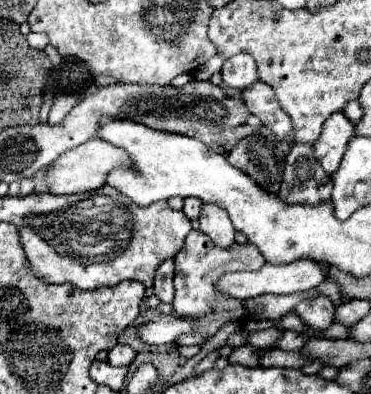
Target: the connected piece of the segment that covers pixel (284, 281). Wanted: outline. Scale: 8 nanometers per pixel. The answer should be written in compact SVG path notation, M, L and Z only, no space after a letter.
M297 260L297 262L291 262L291 264L283 264L279 268L271 268L271 264L265 262L265 266L259 268L257 272L231 272L231 274L225 274L219 280L217 290L221 290L227 296L233 296L233 298L247 300L247 298L255 298L255 296L263 296L263 294L293 294L293 292L311 290L317 284L321 284L325 278L327 278L327 274L315 262Z

